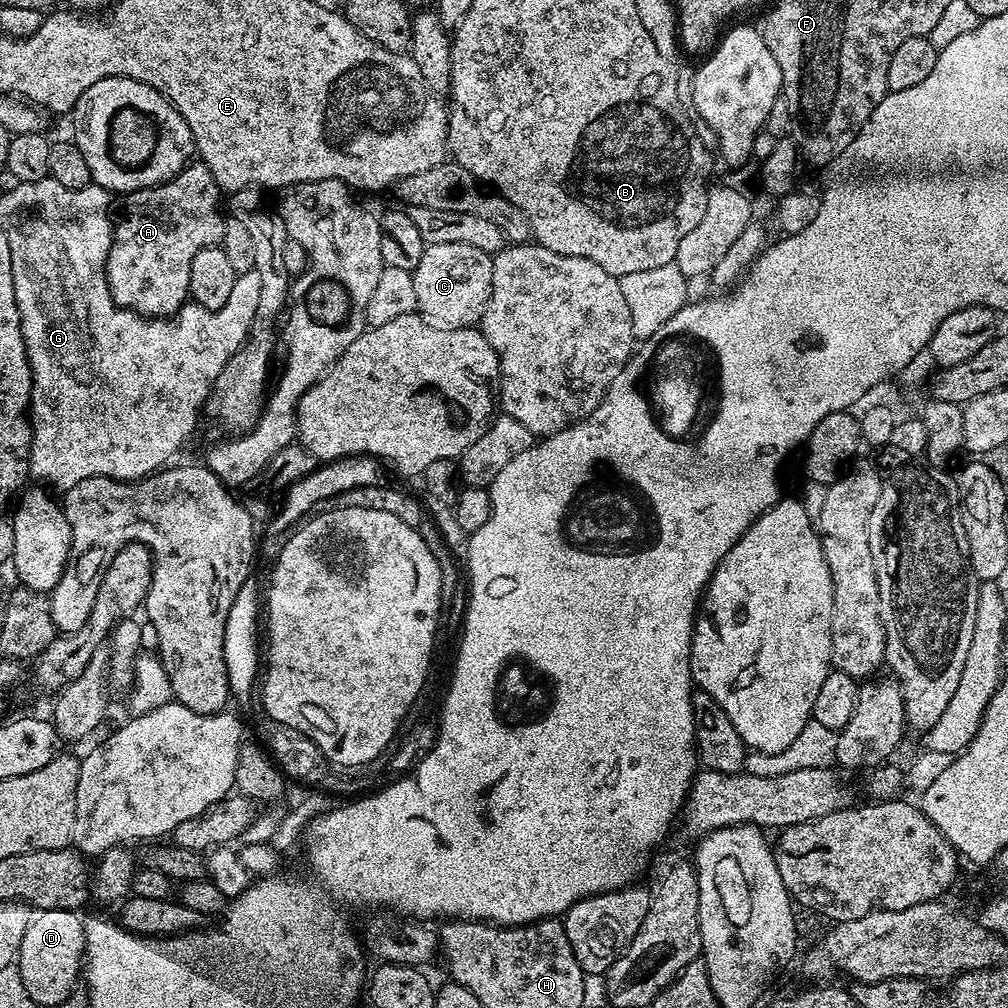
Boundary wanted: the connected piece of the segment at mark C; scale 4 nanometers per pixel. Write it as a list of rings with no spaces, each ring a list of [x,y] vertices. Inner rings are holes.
[[[442,242],[425,247],[422,262],[411,272],[419,315],[442,328],[470,328],[479,325],[492,289],[492,256],[466,246],[466,242]]]

